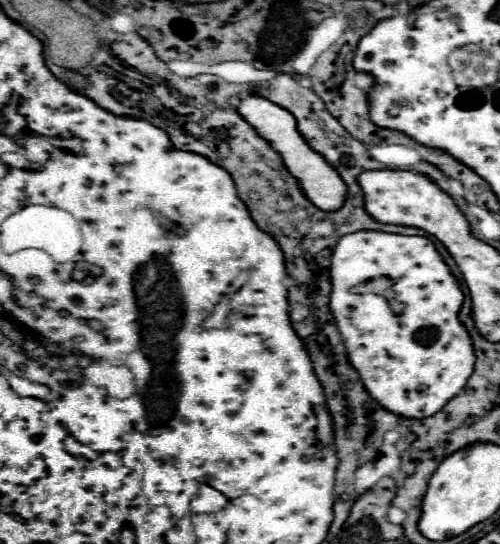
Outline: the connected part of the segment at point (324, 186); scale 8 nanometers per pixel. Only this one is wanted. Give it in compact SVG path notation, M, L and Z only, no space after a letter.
M262 96L240 98L236 112L258 132L260 138L264 138L282 156L286 170L296 178L298 188L316 208L324 212L334 212L344 204L346 198L344 180L340 178L340 174L336 174L336 170L332 170L332 166L328 166L328 162L324 162L324 158L320 158L320 154L316 154L304 142L304 138L300 138L300 134L296 134L296 120L292 118L292 114L288 114L284 108L272 104Z

